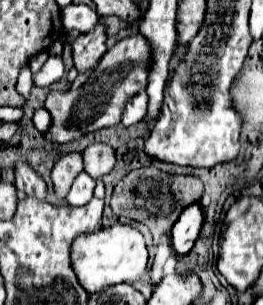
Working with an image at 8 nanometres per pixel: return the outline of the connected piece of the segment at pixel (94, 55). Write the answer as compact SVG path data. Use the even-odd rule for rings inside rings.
M101 21L89 33L81 33L77 39L67 41L71 45L73 61L75 61L75 67L79 73L91 71L99 63L99 59L107 51L105 41L107 41L107 29Z

